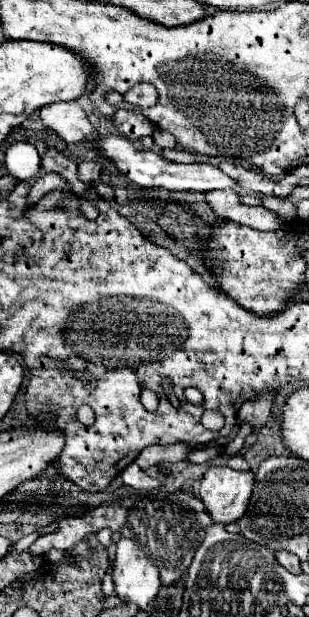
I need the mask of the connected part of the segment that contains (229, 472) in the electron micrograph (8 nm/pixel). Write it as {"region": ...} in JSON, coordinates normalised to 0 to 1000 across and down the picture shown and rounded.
{"region":[[[680,757],[647,786],[647,809],[660,812],[686,844],[757,848],[809,815],[822,789],[816,763],[757,763],[744,757]]]}

